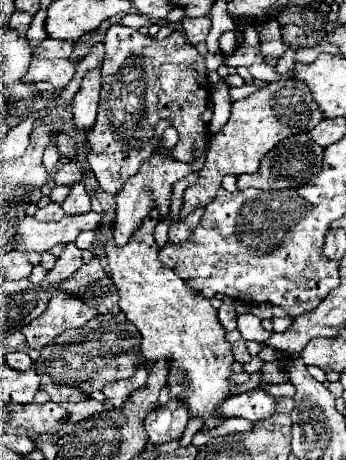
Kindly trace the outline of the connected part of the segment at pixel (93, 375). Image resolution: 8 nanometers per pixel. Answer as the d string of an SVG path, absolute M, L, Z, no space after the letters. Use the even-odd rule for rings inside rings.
M123 313L95 315L85 327L69 329L67 335L57 335L49 347L39 351L39 359L33 363L41 377L39 389L49 393L53 403L85 401L93 391L101 391L109 383L129 379L135 373L133 367L141 363L139 345L141 333Z

